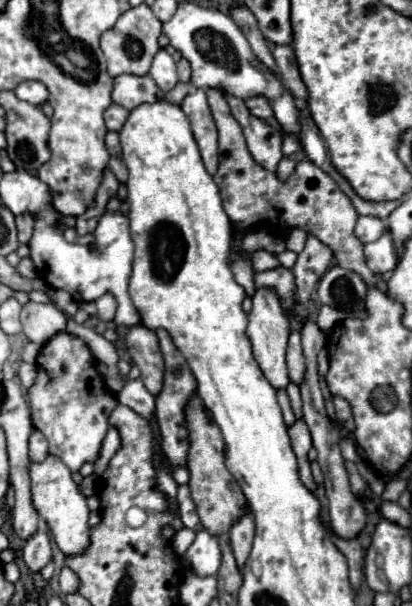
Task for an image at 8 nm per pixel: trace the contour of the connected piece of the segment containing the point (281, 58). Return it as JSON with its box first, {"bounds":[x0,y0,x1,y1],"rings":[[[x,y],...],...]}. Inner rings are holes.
{"bounds":[272,46,308,100],"rings":[[[276,46],[272,54],[274,54],[276,68],[278,68],[278,74],[280,74],[282,82],[292,90],[294,96],[306,100],[308,98],[308,92],[306,92],[306,86],[302,82],[300,72],[298,72],[294,48],[292,46]]]}

